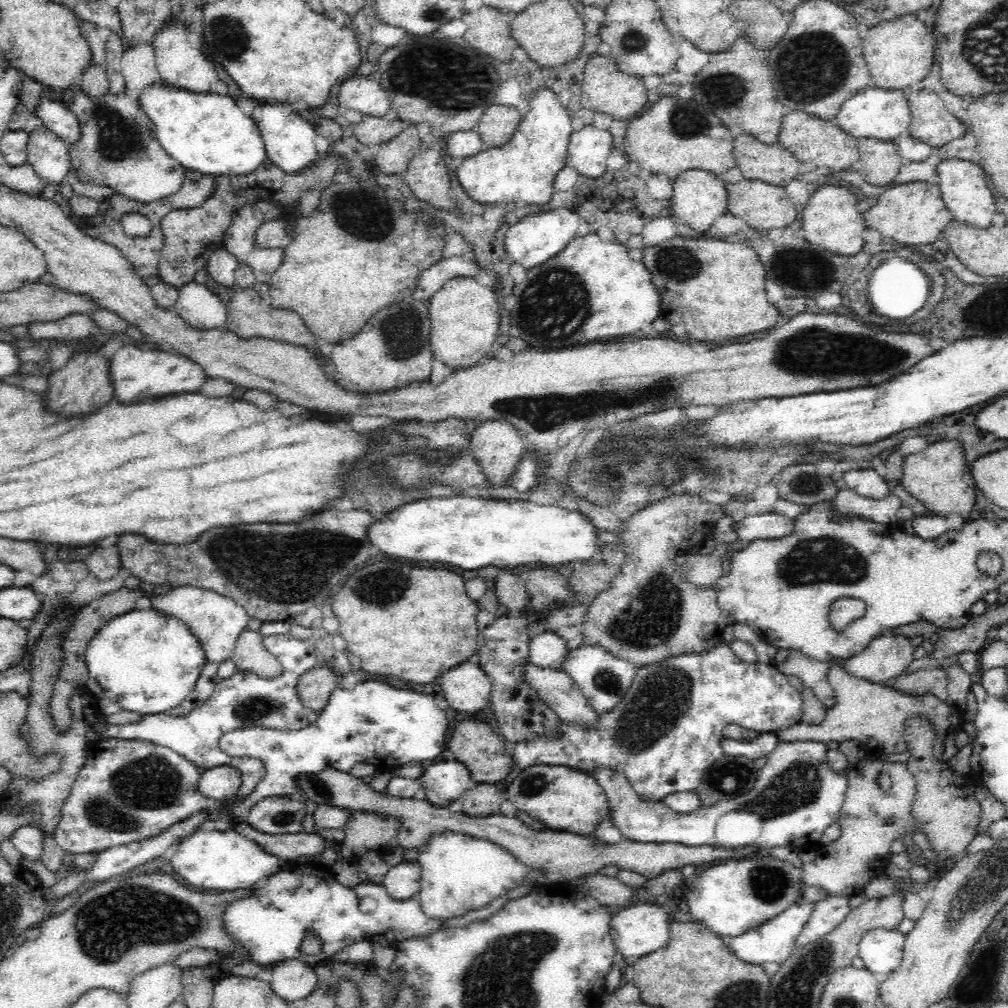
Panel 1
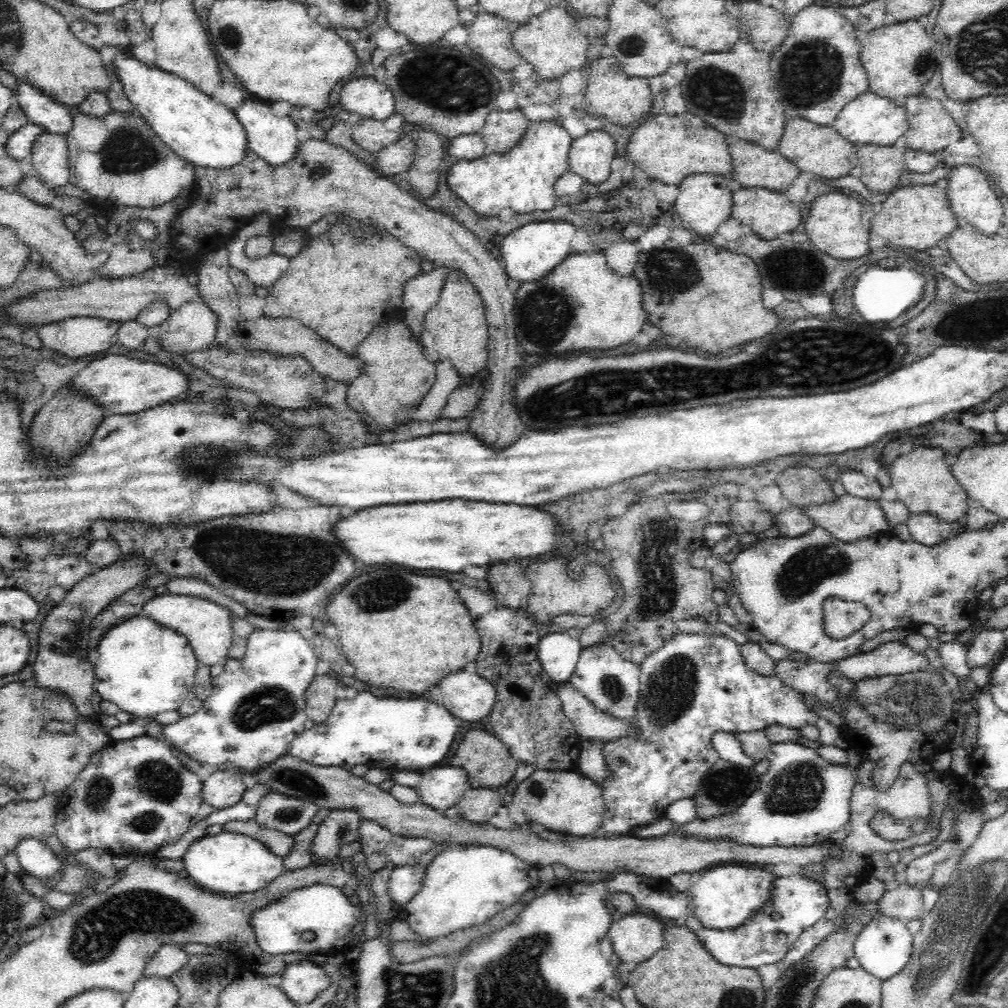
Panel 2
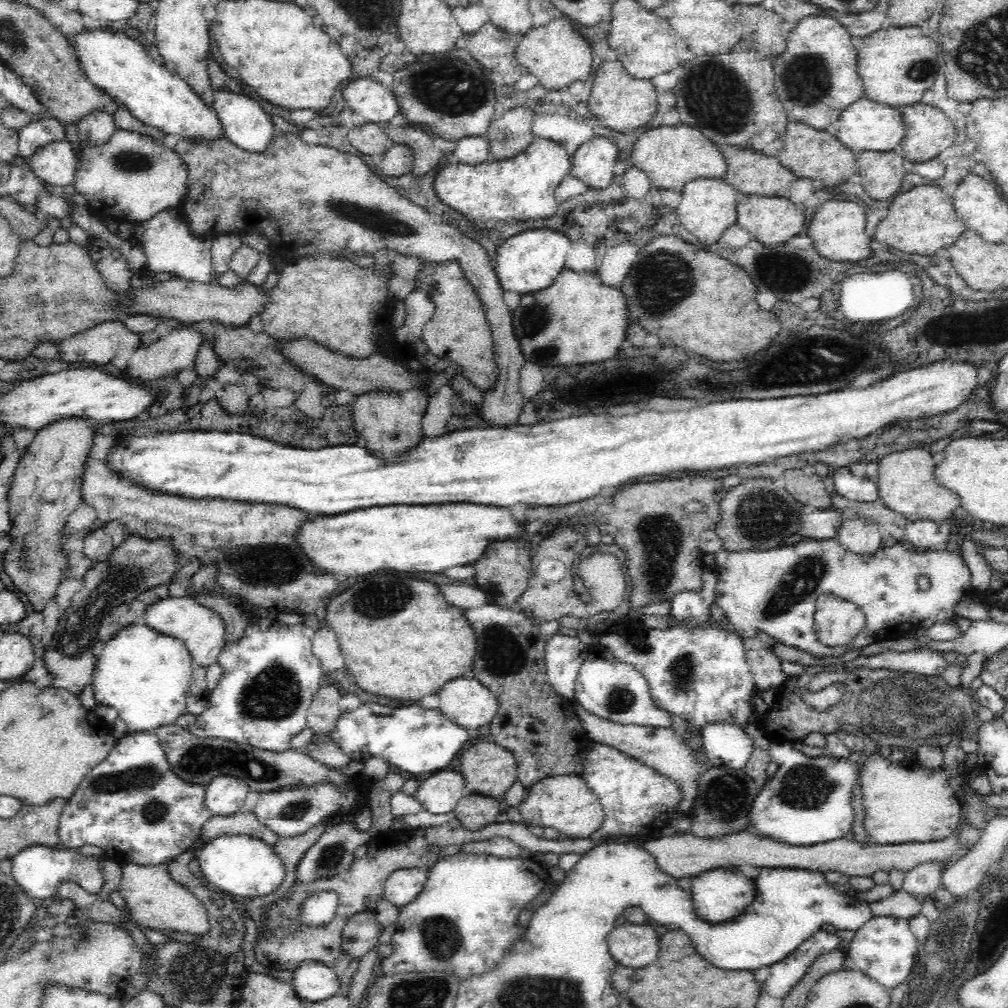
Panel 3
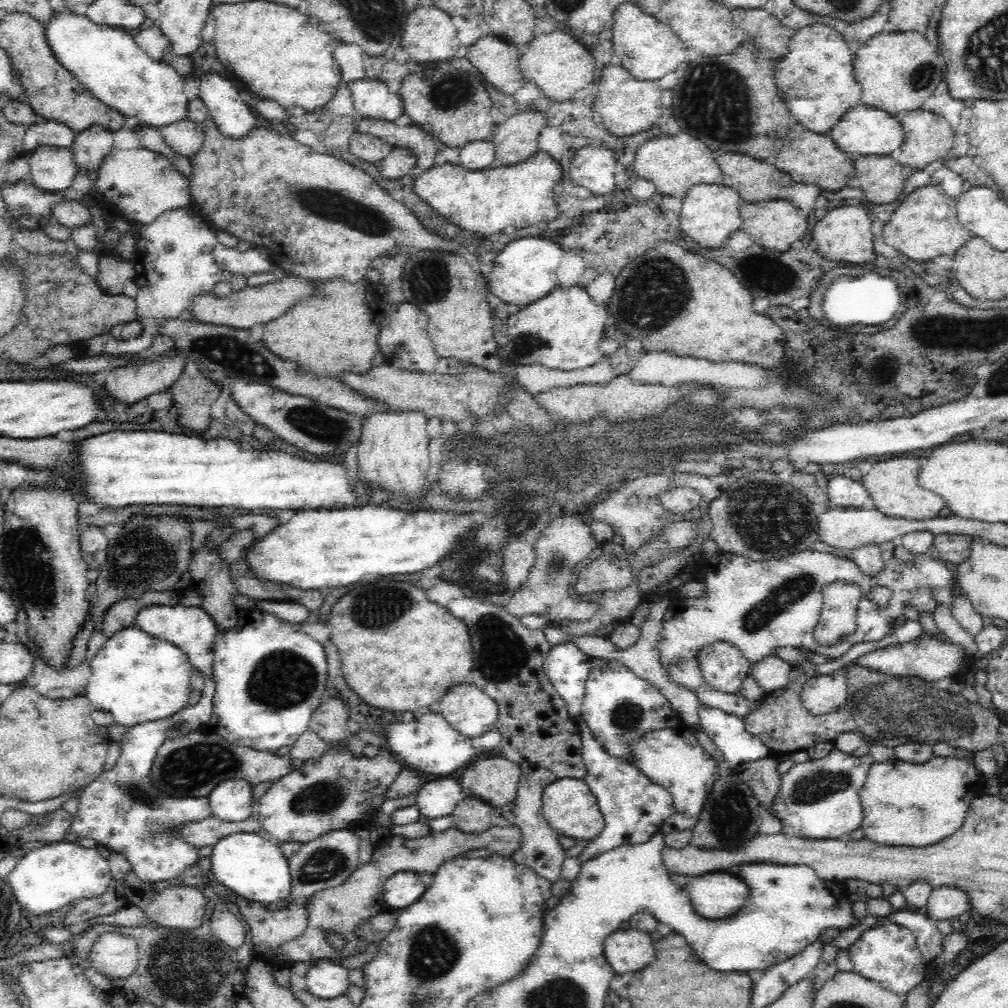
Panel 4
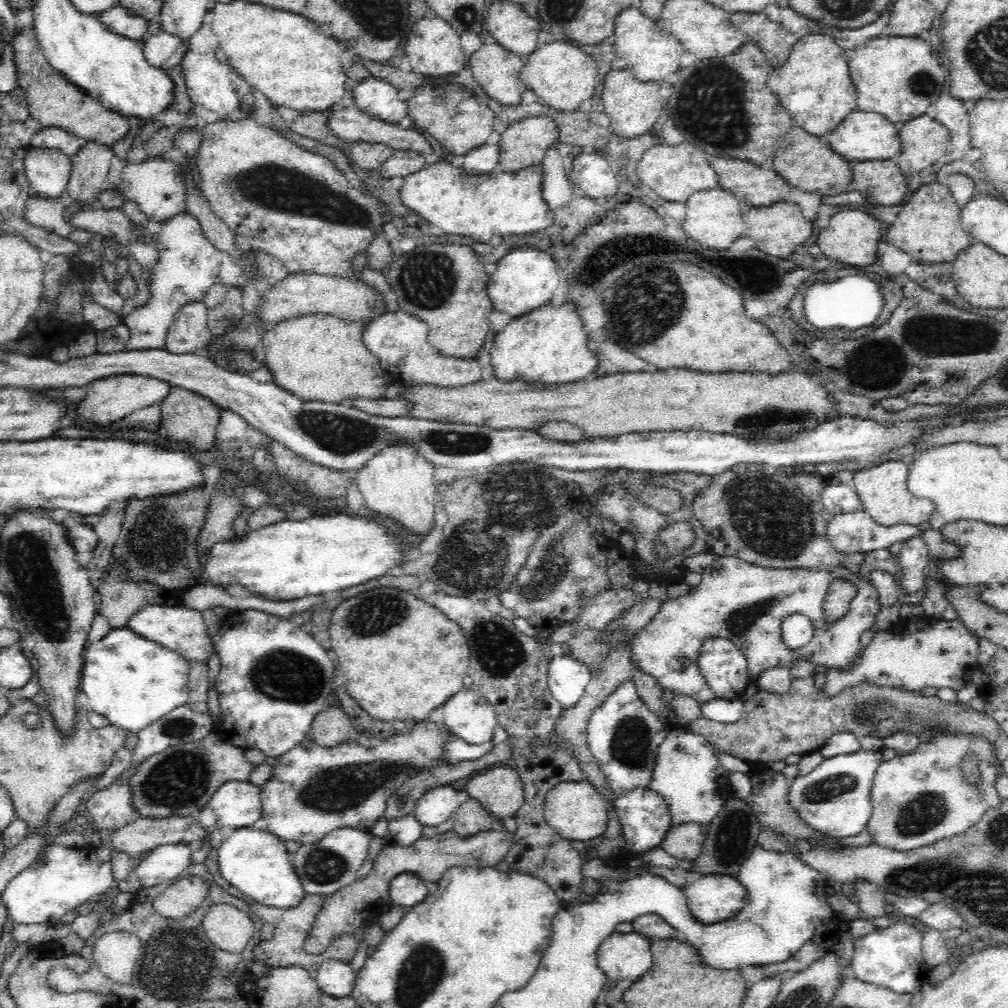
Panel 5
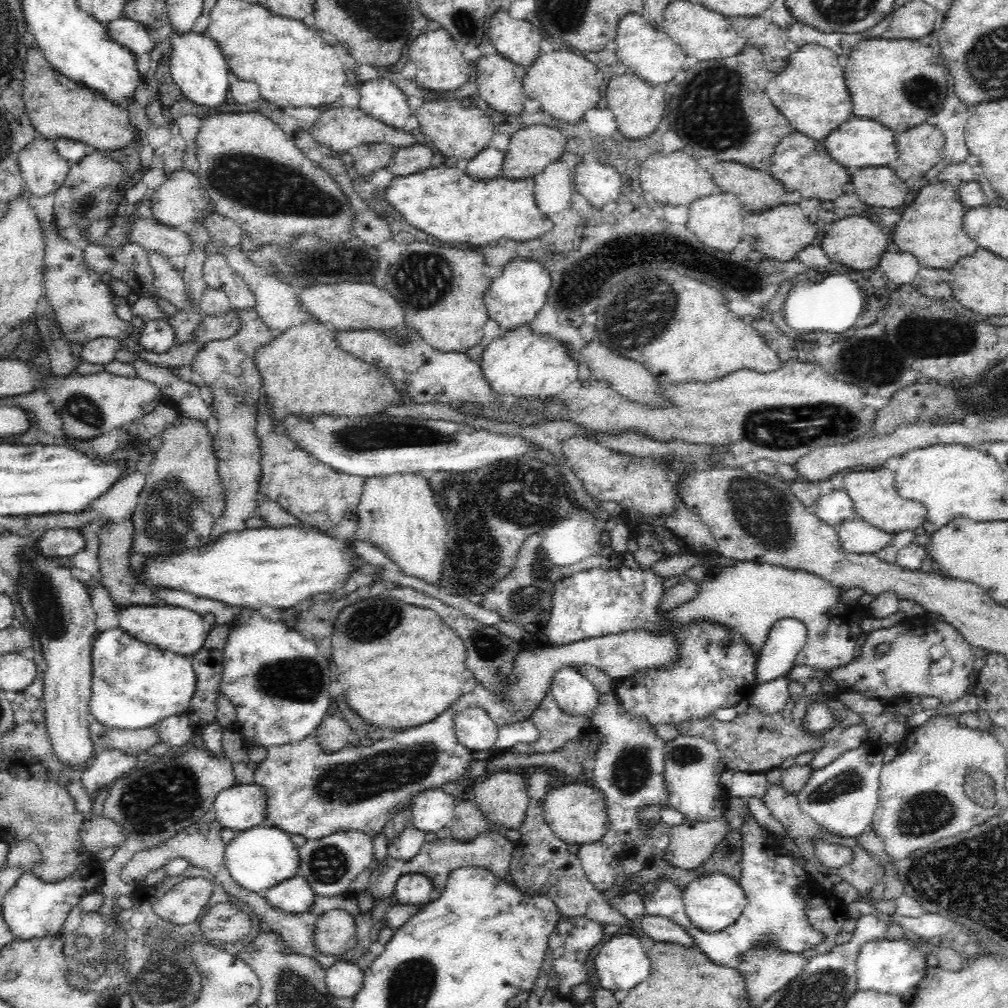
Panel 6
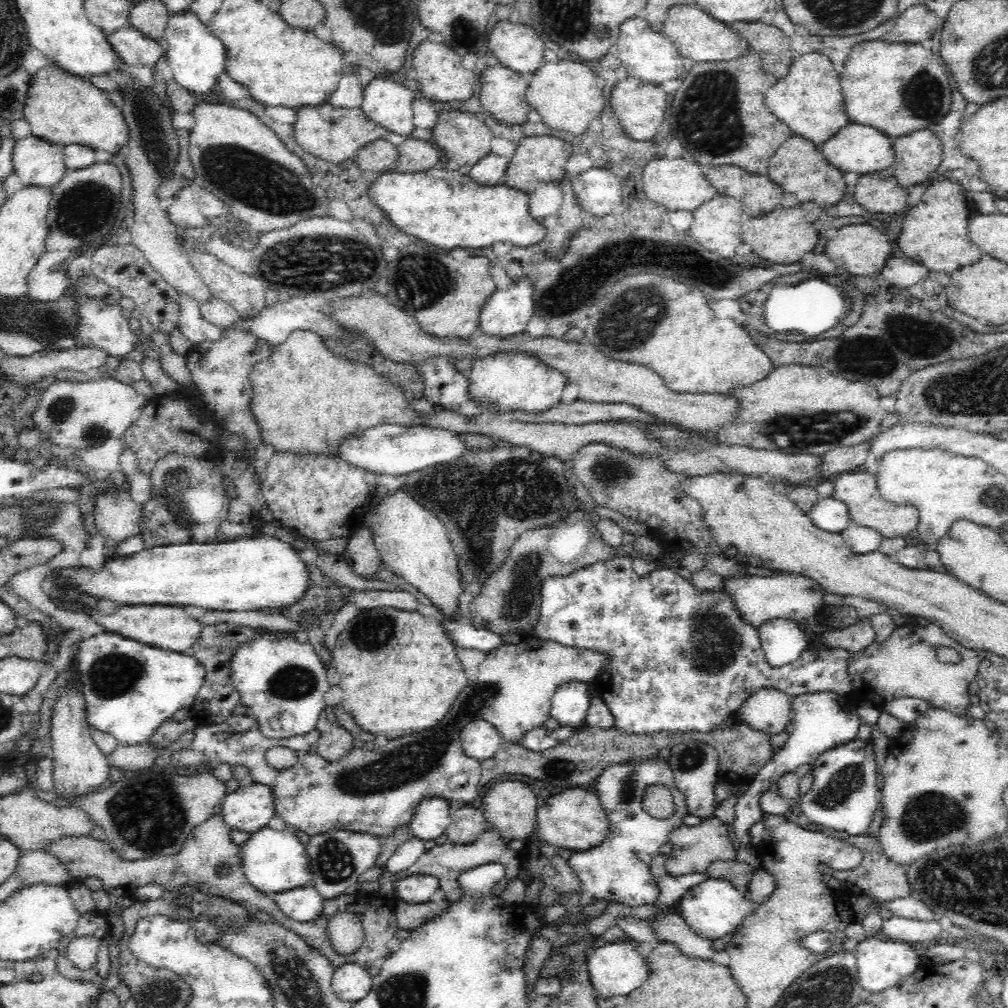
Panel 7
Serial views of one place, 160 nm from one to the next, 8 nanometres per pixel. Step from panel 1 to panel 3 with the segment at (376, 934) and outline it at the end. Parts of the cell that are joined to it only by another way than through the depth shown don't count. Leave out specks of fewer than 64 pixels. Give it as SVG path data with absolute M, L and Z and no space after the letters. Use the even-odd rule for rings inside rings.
M316 892L306 900L299 910L296 922L298 925L318 927L334 919L339 904L339 897L334 892Z

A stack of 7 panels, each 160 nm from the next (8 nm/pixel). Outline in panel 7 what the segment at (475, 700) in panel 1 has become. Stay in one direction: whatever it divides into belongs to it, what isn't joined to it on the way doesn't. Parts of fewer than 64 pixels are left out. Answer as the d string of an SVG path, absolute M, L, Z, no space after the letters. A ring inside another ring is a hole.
M480 719L470 721L462 727L459 737L466 756L474 757L478 762L492 758L502 740L493 724Z

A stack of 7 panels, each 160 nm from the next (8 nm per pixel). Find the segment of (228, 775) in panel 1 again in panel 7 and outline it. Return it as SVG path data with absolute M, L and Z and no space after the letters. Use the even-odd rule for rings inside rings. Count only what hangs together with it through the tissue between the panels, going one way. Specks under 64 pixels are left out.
M252 784L224 796L218 810L231 830L254 834L267 827L276 816L272 789L265 784Z

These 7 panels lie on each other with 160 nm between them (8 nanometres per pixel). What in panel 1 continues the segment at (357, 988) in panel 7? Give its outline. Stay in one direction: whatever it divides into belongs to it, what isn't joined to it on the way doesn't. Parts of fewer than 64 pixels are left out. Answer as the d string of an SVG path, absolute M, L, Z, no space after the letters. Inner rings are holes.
M287 959L274 968L269 985L280 998L292 1002L310 996L317 989L319 978L313 966L297 959Z

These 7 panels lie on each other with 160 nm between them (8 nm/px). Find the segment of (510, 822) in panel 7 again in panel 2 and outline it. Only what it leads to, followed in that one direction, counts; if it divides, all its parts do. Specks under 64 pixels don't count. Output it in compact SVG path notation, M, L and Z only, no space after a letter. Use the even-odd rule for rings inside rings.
M482 730L468 732L458 746L458 754L462 760L461 767L466 771L469 787L472 789L499 790L513 779L517 769L517 760L511 755L509 748L493 734L486 734Z

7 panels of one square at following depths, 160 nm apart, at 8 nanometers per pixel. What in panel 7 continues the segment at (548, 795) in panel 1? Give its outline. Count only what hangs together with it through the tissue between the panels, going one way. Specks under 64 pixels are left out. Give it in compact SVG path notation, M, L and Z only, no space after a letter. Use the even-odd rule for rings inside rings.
M574 787L564 789L552 795L537 808L537 829L532 841L567 848L573 852L582 852L602 844L609 834L608 815L602 808L600 799L593 789Z

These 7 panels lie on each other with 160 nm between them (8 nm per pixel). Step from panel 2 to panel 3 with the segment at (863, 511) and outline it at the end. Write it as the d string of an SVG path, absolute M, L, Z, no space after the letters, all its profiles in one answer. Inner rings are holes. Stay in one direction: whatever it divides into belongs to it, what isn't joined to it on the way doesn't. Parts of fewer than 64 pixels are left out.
M848 516L838 529L839 543L848 551L858 555L873 555L881 546L882 536L875 524L858 516Z

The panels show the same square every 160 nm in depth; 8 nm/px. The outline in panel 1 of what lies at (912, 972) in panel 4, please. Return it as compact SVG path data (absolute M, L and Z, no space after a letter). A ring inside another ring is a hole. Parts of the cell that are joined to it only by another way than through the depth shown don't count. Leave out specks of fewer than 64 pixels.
M874 928L860 938L858 956L872 974L890 974L902 964L905 934L897 928Z

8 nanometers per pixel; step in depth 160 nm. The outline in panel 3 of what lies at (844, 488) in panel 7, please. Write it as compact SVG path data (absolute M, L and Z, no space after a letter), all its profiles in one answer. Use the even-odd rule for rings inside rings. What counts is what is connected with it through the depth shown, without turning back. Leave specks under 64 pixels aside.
M922 446L888 453L877 462L877 492L883 504L892 511L902 513L911 521L929 520L944 523L952 518L952 511L961 505L960 498L934 480L934 462L930 451Z

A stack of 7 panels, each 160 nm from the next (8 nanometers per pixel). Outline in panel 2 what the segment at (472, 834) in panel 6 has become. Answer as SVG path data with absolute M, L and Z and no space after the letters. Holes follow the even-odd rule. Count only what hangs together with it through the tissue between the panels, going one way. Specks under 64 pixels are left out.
M469 788L457 806L464 819L481 823L496 814L498 806L502 805L500 800L499 790Z

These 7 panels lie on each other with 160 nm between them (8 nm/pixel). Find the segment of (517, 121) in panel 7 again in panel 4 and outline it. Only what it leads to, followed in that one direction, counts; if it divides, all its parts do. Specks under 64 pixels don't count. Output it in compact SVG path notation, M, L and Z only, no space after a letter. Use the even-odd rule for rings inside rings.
M488 32L469 45L466 57L473 68L482 73L486 82L512 96L526 81L519 69L520 54L516 50L516 45L506 43Z

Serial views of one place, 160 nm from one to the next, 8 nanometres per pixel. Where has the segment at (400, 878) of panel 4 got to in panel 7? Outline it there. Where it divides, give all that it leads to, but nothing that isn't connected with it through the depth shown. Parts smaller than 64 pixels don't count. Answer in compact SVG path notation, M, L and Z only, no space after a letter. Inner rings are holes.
M416 874L402 877L395 882L399 899L409 904L430 902L430 898L439 889L439 880L431 875Z

